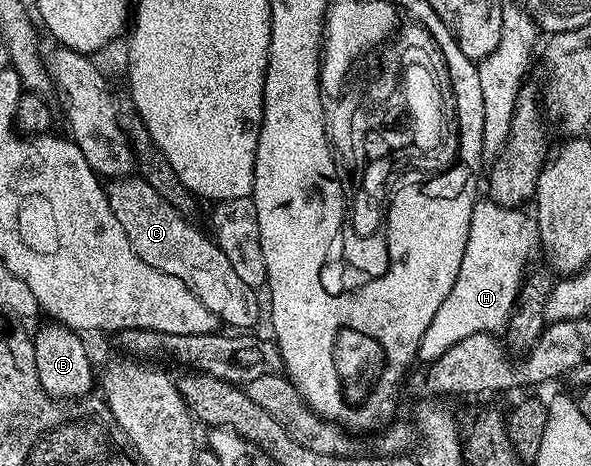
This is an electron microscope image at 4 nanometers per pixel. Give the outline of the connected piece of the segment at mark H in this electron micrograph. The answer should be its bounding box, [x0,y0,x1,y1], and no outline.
[419,199,541,363]

